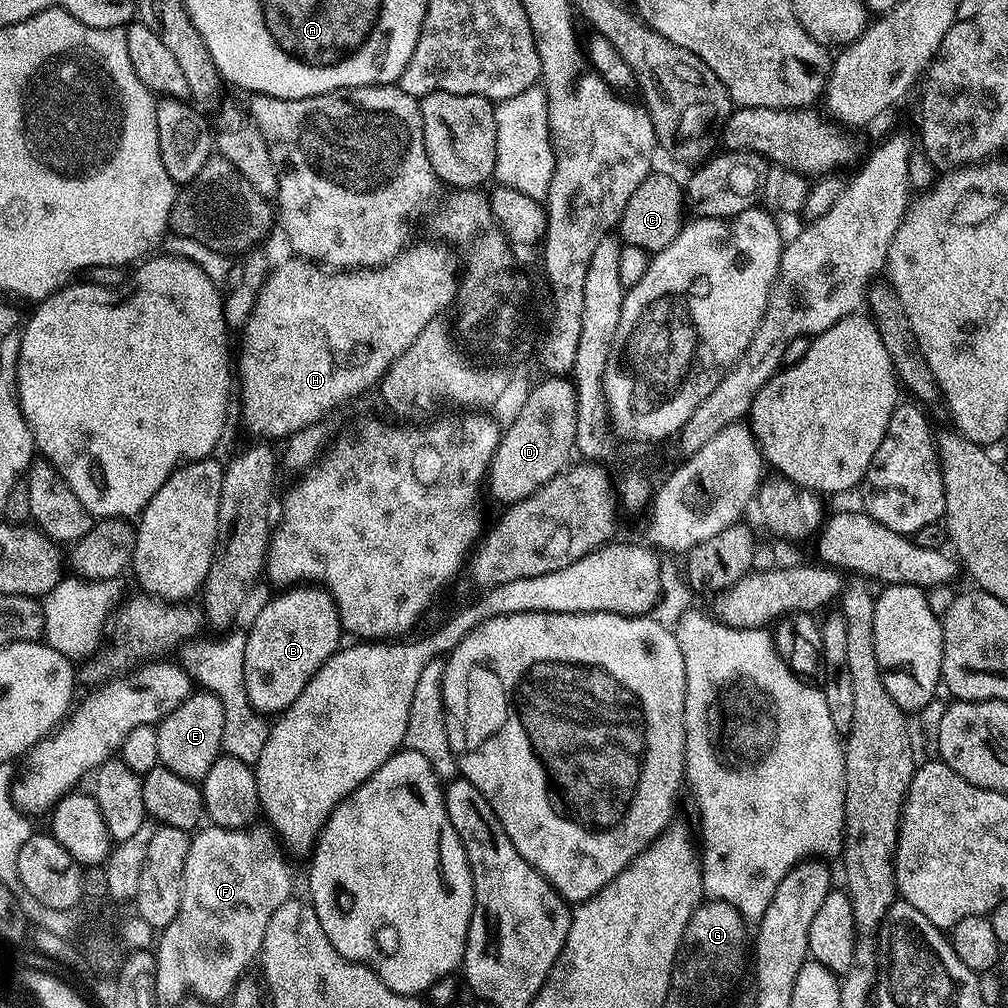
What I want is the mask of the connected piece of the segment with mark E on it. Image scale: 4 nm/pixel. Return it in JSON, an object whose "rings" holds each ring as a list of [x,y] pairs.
{"rings":[[[207,690],[193,691],[163,720],[155,725],[158,742],[158,760],[174,774],[186,780],[202,782],[210,774],[210,766],[222,754],[222,702]]]}

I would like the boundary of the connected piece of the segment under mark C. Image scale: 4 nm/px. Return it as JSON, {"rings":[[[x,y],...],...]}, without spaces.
{"rings":[[[653,170],[626,203],[618,225],[619,239],[629,248],[641,248],[649,254],[666,250],[686,223],[684,212],[686,216],[686,192],[681,181],[679,184],[668,172]]]}

